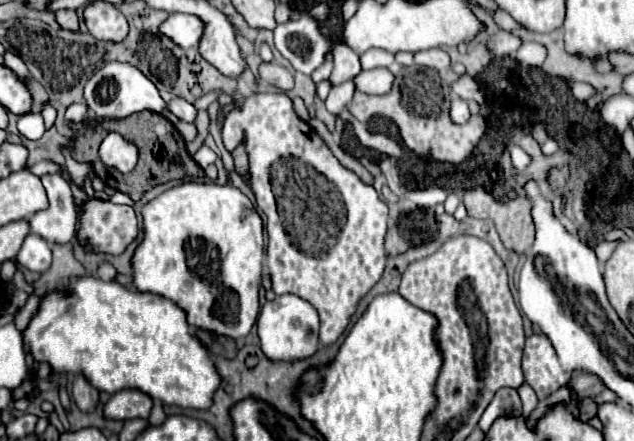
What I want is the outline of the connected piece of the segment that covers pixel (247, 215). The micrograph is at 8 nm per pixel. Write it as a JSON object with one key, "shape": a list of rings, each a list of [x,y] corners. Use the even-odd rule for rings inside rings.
{"shape":[[[183,183],[143,207],[145,237],[135,251],[135,287],[171,299],[187,313],[187,323],[231,339],[249,335],[259,313],[259,287],[263,273],[263,223],[253,203],[233,185]]]}

